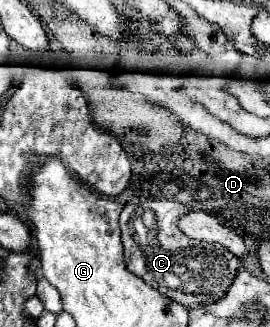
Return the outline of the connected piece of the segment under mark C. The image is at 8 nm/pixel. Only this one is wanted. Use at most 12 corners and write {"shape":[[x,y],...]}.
{"shape":[[172,200],[120,214],[126,268],[186,308],[216,302],[240,258],[184,236]]}

